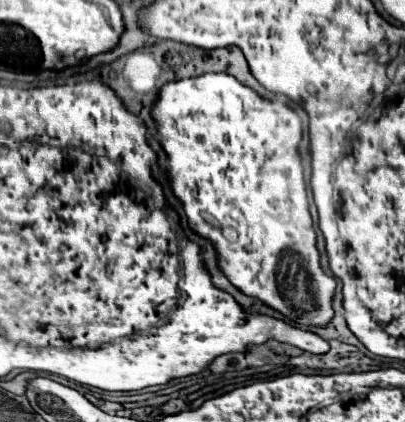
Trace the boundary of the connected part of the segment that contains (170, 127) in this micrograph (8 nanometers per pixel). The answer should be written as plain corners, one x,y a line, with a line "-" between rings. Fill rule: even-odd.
203,74
199,78
191,78
191,80
179,80
179,82
171,82
165,84
161,88
159,100
155,102
153,108
153,116
157,120
157,140
163,144
167,156
169,156
169,178
171,178
171,188
175,192
175,196
185,204
185,214
189,220
189,226
193,230
197,230
201,236
209,238
217,252
219,252
219,266
225,272
225,276
233,282
233,286
237,286
241,292
255,296
259,300
263,300
267,306
279,310
289,322
297,322
303,326
319,326
319,324
327,324
333,316
333,308
331,308
331,296
335,290
335,280
325,274
319,266
319,252
315,246
315,232
313,232
313,220
309,214
309,204
307,204
307,186
305,186
305,178
303,178
303,168
299,164
299,154
297,154
297,144
301,142
303,130
301,130
301,120
299,116
285,106
283,102
271,102
271,100
263,100
257,92
253,92
251,88
239,84
233,76
229,74
-
225,228
233,228
237,230
237,238
229,240
225,238

